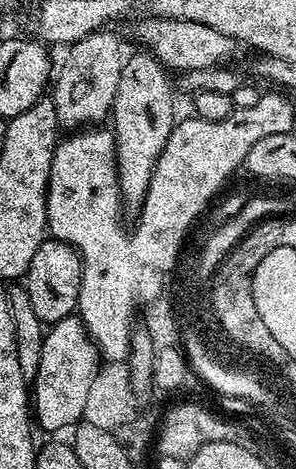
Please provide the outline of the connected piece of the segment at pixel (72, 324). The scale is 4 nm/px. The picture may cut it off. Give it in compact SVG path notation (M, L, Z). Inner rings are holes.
M71 316L53 323L46 331L44 348L40 348L40 368L32 384L32 414L37 427L54 432L76 426L84 417L88 392L99 369L98 346L81 318Z

